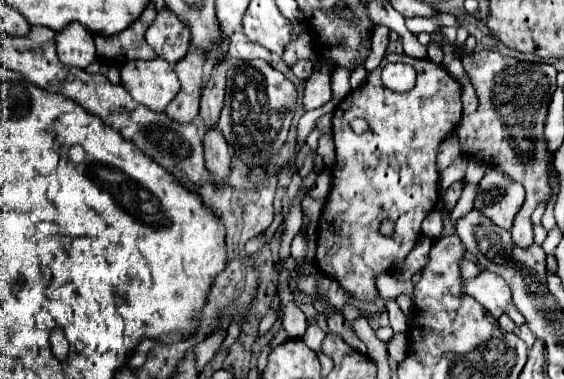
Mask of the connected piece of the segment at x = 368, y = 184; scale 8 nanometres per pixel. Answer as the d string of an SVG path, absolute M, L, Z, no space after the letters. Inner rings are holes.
M412 59L410 65L418 73L412 91L388 91L380 81L378 67L368 73L360 89L354 89L334 109L334 181L320 219L316 265L362 301L378 297L376 277L400 267L422 235L420 225L438 201L438 147L462 119L460 83L434 61ZM356 117L364 117L370 123L370 129L362 135L356 135L350 127ZM382 219L396 223L394 237L388 239L378 233Z

